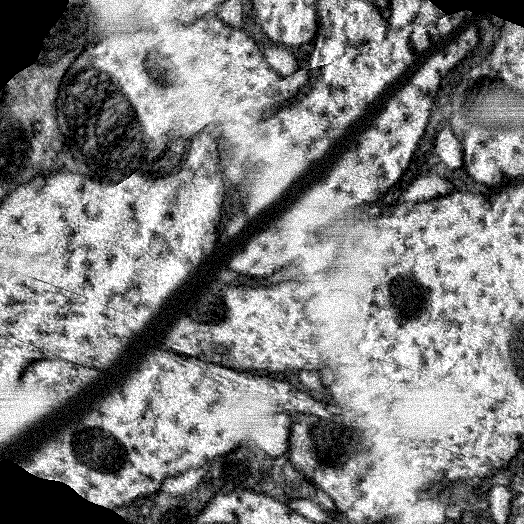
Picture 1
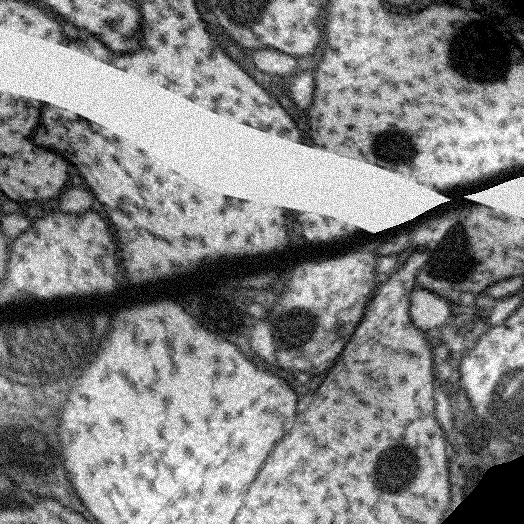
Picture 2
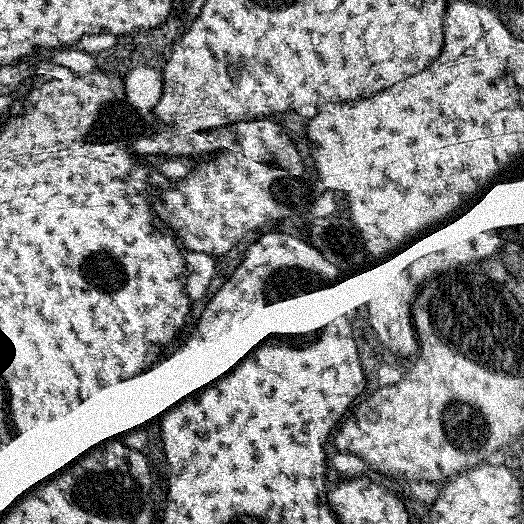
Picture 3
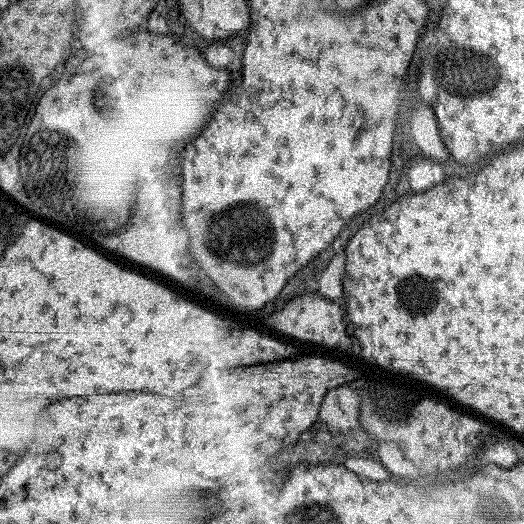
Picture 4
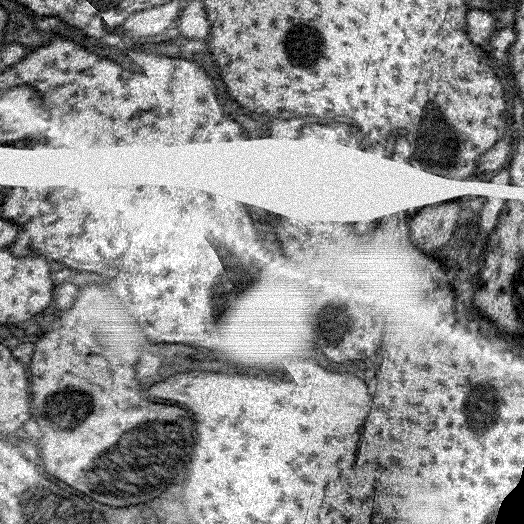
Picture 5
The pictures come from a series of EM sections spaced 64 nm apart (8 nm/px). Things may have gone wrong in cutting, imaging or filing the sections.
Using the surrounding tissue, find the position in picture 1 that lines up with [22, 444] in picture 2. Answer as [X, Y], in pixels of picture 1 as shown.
[12, 148]

